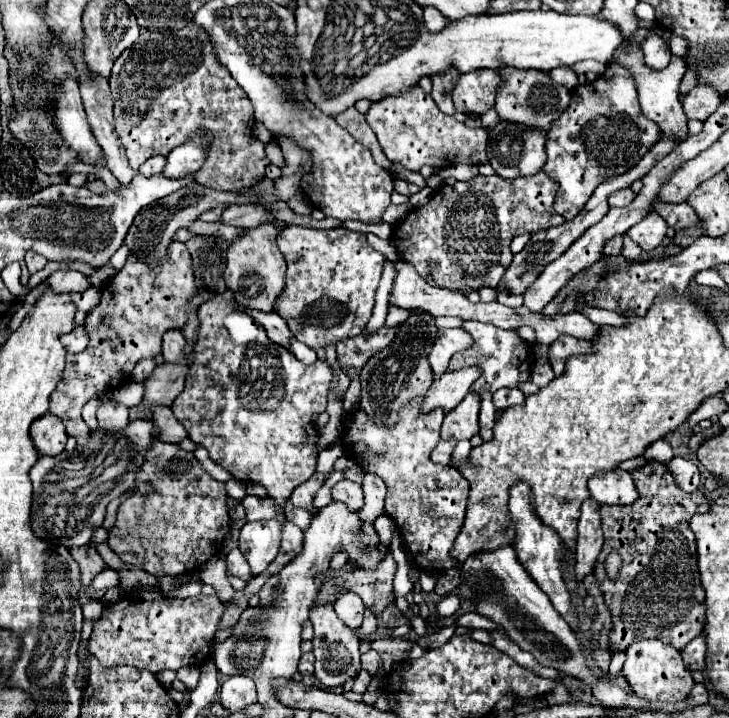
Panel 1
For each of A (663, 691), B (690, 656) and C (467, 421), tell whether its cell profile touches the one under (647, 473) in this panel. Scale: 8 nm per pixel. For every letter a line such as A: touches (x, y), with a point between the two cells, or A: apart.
A: touches (654, 638)
B: touches (690, 641)
C: apart

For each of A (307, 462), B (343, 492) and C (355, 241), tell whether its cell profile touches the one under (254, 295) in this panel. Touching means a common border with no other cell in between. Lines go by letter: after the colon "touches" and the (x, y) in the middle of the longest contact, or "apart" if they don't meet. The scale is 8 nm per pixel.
A: touches (236, 300)
B: apart
C: touches (285, 270)

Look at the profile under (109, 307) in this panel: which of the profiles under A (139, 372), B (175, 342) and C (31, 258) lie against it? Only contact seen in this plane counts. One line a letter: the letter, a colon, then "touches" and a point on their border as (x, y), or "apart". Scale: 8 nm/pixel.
A: touches (136, 364)
B: touches (163, 336)
C: apart

